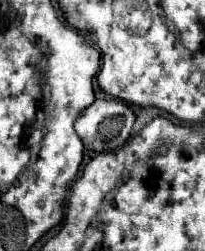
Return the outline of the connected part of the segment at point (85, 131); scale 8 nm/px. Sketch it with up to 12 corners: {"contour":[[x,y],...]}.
{"contour":[[96,100],[74,128],[90,152],[130,138],[134,112],[120,100]]}

